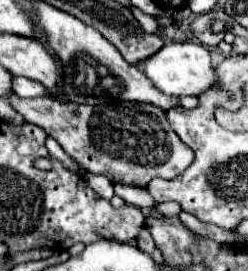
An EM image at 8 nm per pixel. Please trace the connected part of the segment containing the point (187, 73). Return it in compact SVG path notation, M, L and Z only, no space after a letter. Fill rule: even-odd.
M192 41L164 45L152 57L136 63L136 67L154 83L154 87L160 93L166 93L166 95L200 95L204 89L208 89L208 85L216 83L208 49Z

